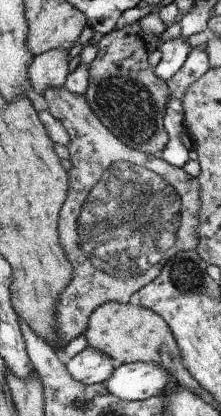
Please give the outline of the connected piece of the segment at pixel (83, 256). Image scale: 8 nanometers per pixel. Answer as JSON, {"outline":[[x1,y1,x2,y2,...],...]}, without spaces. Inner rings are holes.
{"outline":[[48,86,43,93,47,110,64,127,70,136,67,145,72,169,69,173,68,197,59,211,59,240,73,267,72,281,60,294,55,307,59,331,57,347,84,334,89,317,103,303,128,303,130,297,161,271,163,265,176,253,194,250,198,245,197,227,201,201,199,181,182,168,170,165,160,155,152,155,122,143,92,111,85,94,75,94,65,86]]}

